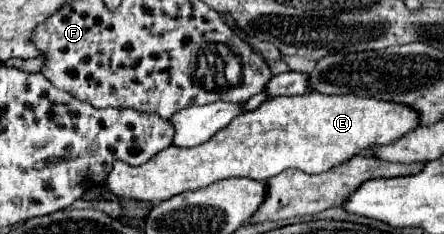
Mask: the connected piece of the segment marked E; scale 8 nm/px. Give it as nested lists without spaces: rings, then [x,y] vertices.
[[[316,91],[298,97],[276,97],[264,101],[250,113],[238,115],[206,143],[190,149],[162,149],[138,167],[116,161],[102,185],[120,199],[160,203],[230,177],[268,181],[284,169],[322,173],[366,151],[370,145],[400,139],[400,135],[412,131],[412,127],[418,127],[414,111],[398,103],[360,99],[356,95],[316,95]]]

